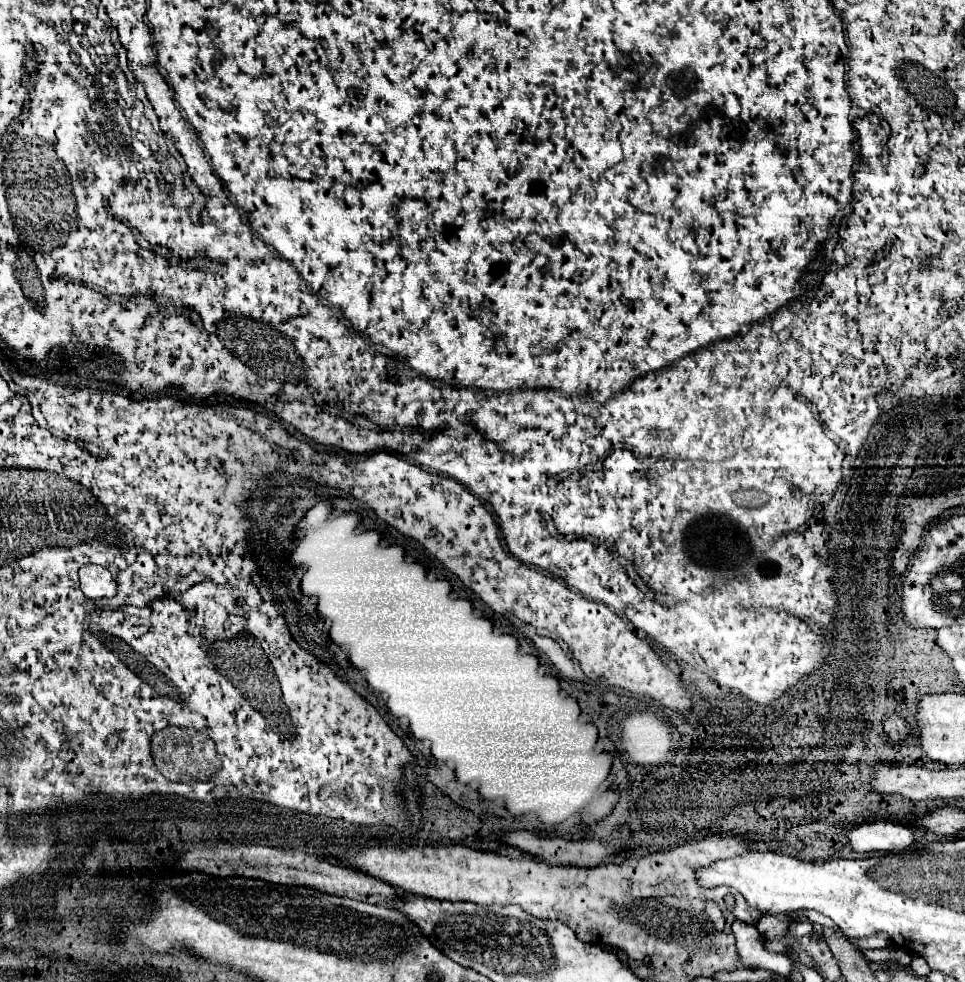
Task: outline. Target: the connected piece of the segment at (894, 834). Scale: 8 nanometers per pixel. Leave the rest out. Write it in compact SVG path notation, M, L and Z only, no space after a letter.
M878 820L848 832L854 852L904 852L914 844L914 830L910 826Z

